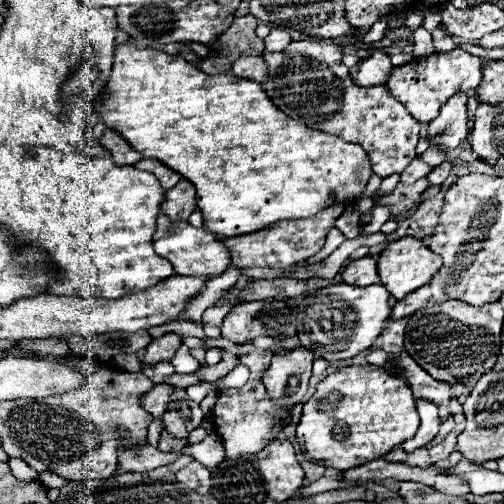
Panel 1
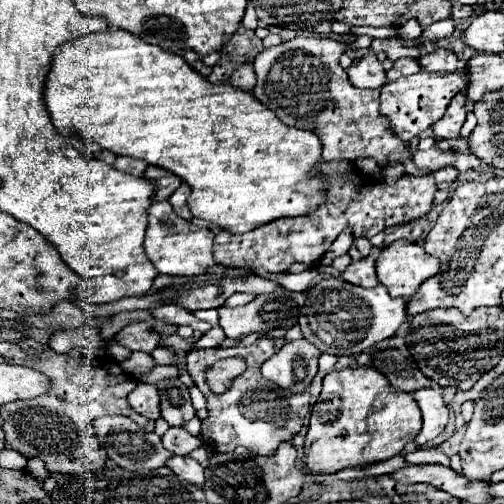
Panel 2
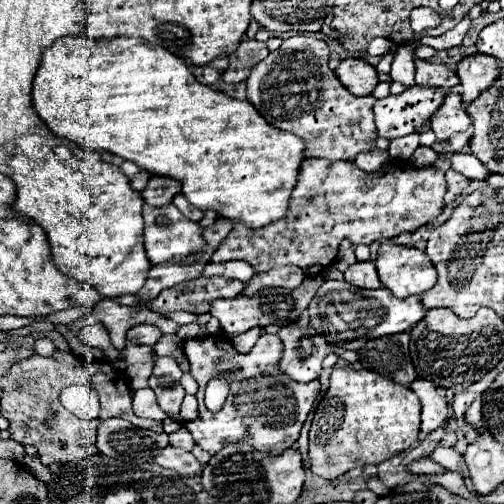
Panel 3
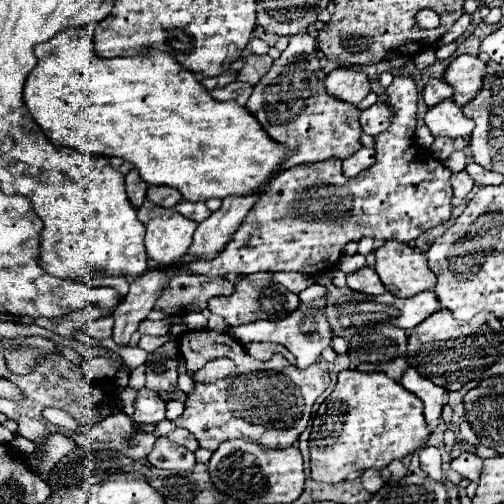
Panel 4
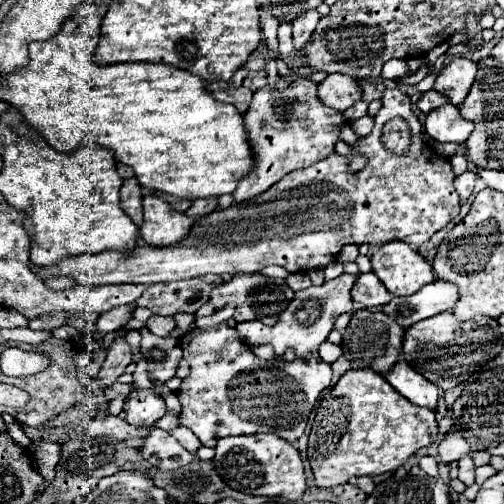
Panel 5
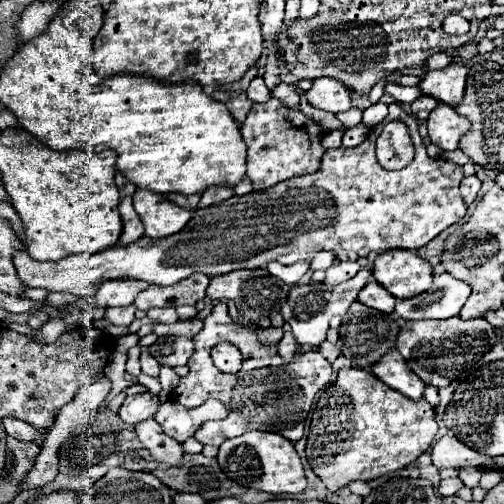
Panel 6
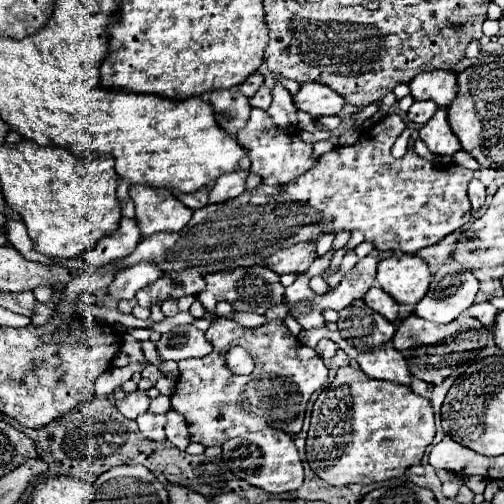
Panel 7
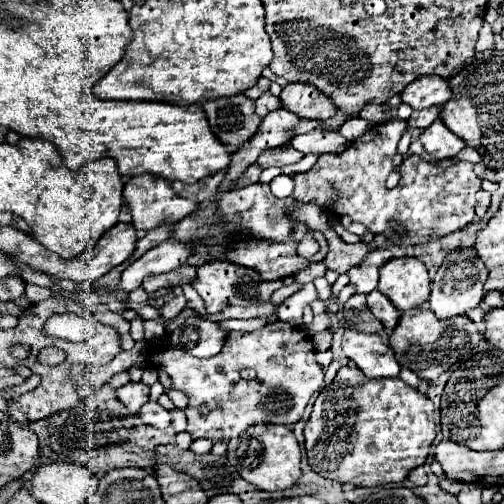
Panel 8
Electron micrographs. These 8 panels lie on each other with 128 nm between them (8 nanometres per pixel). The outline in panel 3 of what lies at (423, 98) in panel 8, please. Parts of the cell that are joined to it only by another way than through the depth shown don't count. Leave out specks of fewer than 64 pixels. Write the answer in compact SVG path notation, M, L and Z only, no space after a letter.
M472 54L460 60L456 74L460 76L462 100L472 102L500 78L500 66L494 56Z

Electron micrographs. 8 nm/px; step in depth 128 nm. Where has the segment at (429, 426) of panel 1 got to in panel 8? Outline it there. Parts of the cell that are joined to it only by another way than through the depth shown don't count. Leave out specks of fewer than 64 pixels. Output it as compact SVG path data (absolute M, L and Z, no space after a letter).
M346 330L342 350L368 378L396 378L400 374L400 364L392 348L376 334Z

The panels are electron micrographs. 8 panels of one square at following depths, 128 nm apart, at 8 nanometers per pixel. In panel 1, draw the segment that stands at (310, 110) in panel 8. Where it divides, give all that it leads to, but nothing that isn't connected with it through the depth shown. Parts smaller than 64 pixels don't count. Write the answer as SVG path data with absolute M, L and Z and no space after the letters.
M374 50L366 60L360 64L352 66L352 80L360 86L376 86L376 84L386 84L388 76L392 74L392 62L390 56L384 50Z

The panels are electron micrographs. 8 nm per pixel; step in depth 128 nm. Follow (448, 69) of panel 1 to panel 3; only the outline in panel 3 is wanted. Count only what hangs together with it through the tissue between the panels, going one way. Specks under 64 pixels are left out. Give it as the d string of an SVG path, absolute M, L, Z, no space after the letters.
M414 84L412 88L406 88L402 94L396 94L396 96L386 96L386 98L380 98L376 104L374 104L374 122L376 122L376 130L382 138L388 138L388 140L396 140L396 138L402 138L402 136L408 136L408 134L414 134L414 132L420 132L424 128L424 124L436 114L436 110L442 106L444 98L448 96L448 88L434 88L434 86L420 86L420 84Z

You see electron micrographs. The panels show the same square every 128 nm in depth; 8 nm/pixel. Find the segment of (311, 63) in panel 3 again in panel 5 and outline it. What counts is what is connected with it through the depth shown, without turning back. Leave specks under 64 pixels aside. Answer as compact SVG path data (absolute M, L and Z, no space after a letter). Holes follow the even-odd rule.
M308 10L300 14L296 20L292 20L292 38L294 38L294 50L302 52L304 46L310 42L310 36L320 20L320 14L316 10ZM298 74L294 82L278 76L274 86L256 90L252 104L244 114L244 124L254 152L254 168L248 176L244 176L244 180L240 180L236 192L232 192L236 204L260 196L282 180L284 174L298 168L308 168L332 154L346 120L342 112L336 112L318 98L318 82Z

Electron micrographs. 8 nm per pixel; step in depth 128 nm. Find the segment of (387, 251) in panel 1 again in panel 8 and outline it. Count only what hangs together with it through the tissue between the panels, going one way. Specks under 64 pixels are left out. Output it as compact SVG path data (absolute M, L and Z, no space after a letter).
M392 258L380 268L378 290L404 312L422 306L430 296L430 276L418 258Z

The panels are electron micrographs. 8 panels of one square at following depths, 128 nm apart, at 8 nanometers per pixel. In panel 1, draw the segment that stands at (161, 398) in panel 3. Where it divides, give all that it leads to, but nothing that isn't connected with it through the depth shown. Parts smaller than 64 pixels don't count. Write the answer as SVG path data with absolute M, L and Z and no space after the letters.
M176 390L172 396L172 404L168 406L168 412L164 414L164 426L170 436L188 440L190 432L202 426L204 422L204 412L196 402L186 398L184 390Z

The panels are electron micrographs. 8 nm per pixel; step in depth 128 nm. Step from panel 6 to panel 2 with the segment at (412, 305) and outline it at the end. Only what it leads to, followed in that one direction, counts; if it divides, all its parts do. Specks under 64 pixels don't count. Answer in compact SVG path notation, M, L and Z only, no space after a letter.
M326 278L308 290L298 324L302 328L302 336L316 344L320 352L334 356L356 356L380 340L390 338L404 320L406 300L392 298L382 284L366 290L352 286L342 278Z

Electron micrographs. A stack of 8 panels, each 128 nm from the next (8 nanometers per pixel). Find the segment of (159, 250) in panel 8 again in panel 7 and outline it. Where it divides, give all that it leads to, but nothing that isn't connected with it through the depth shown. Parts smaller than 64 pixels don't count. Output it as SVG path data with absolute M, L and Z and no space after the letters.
M136 264L136 268L128 268L128 272L118 272L108 286L108 296L114 300L132 300L136 292L150 282L160 278L160 270L152 268L152 264Z

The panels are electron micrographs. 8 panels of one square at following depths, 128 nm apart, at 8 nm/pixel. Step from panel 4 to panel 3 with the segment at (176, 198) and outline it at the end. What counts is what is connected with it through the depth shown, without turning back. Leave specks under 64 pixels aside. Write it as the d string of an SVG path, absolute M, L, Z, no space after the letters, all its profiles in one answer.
M150 176L148 186L142 190L142 198L146 204L164 206L170 204L172 198L180 192L180 182L166 176Z

